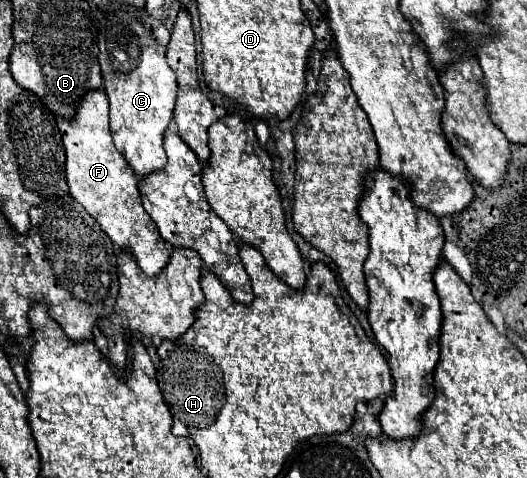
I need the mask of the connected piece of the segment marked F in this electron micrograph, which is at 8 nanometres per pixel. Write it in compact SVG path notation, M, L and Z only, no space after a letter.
M92 91L84 95L76 117L72 121L58 119L58 129L62 133L62 143L66 149L66 181L70 195L98 221L114 245L118 245L122 251L128 251L146 275L156 277L168 265L170 251L160 237L156 223L142 207L134 171L128 167L126 159L112 143L106 93Z

